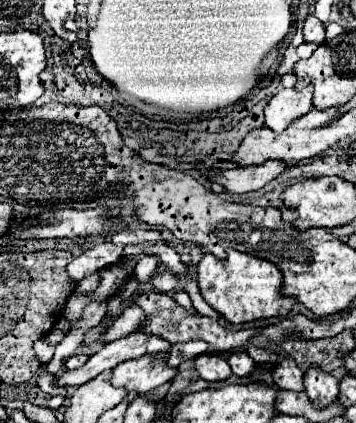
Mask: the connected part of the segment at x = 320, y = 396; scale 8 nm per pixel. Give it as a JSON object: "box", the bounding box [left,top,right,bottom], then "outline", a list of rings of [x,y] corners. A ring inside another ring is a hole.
{"box":[305,366,339,406],"outline":[[[309,366],[305,372],[305,392],[315,402],[315,406],[327,406],[327,402],[333,402],[339,392],[339,380],[323,372],[319,366]]]}

